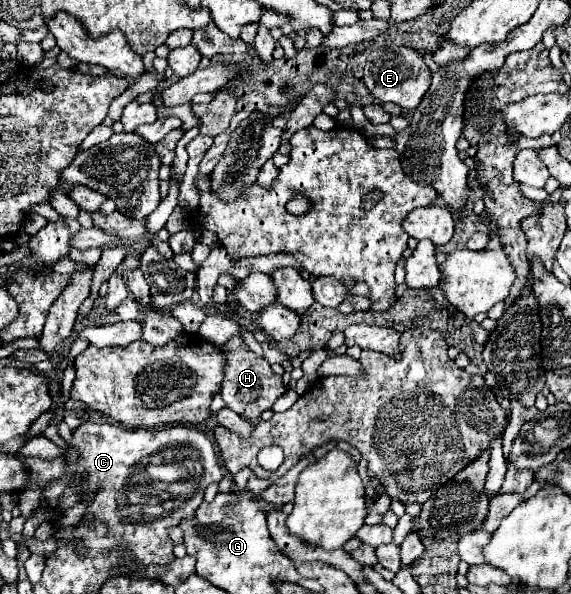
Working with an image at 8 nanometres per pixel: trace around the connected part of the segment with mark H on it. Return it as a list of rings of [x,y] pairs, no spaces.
[[[235,336],[227,342],[227,354],[225,354],[225,380],[221,386],[221,396],[227,404],[227,408],[231,408],[233,412],[237,412],[239,416],[255,422],[259,420],[263,410],[269,410],[277,398],[281,398],[285,394],[285,386],[281,376],[277,376],[269,362],[265,358],[255,356],[243,342],[243,338]]]

